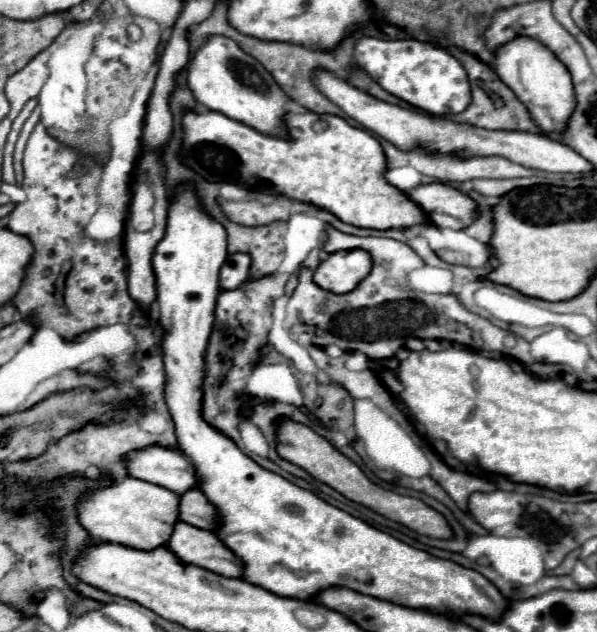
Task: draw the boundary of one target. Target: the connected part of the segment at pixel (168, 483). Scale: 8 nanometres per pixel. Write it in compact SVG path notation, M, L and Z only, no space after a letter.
M148 446L128 454L128 474L132 478L164 486L176 494L184 488L196 488L196 476L188 468L188 460L178 450Z

